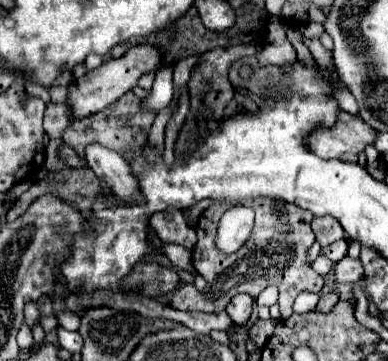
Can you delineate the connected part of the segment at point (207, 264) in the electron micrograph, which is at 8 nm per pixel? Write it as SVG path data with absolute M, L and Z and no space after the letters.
M253 199L243 203L255 211L255 225L253 225L253 233L249 241L233 255L223 255L215 247L217 225L221 215L229 209L229 205L215 203L199 217L195 225L199 241L193 249L191 261L197 273L207 281L207 287L203 293L199 293L195 285L181 285L181 289L171 297L171 305L175 309L219 313L219 311L225 311L225 307L237 293L249 293L253 299L257 299L265 287L277 285L281 311L283 311L283 317L287 319L293 313L293 301L299 293L303 291L319 293L323 289L325 285L323 277L319 277L307 261L307 251L315 241L315 235L311 231L313 213L299 209L291 203L271 201L271 199Z

